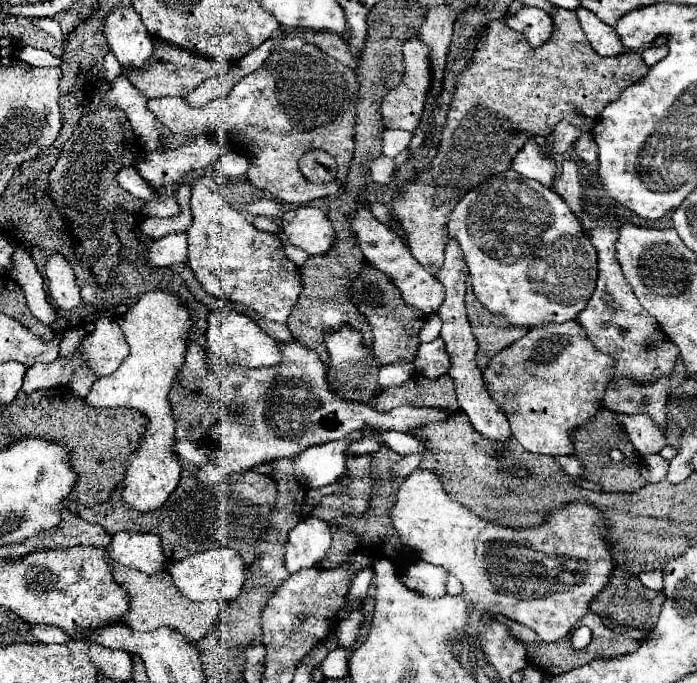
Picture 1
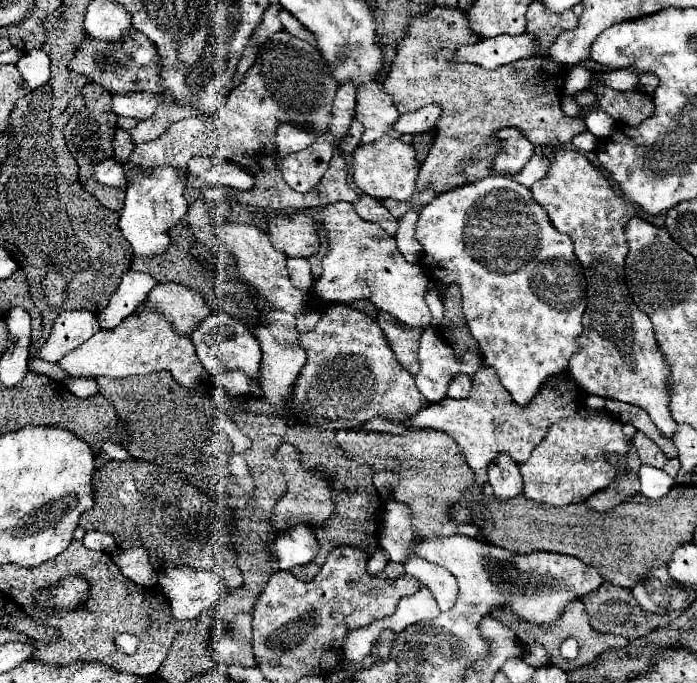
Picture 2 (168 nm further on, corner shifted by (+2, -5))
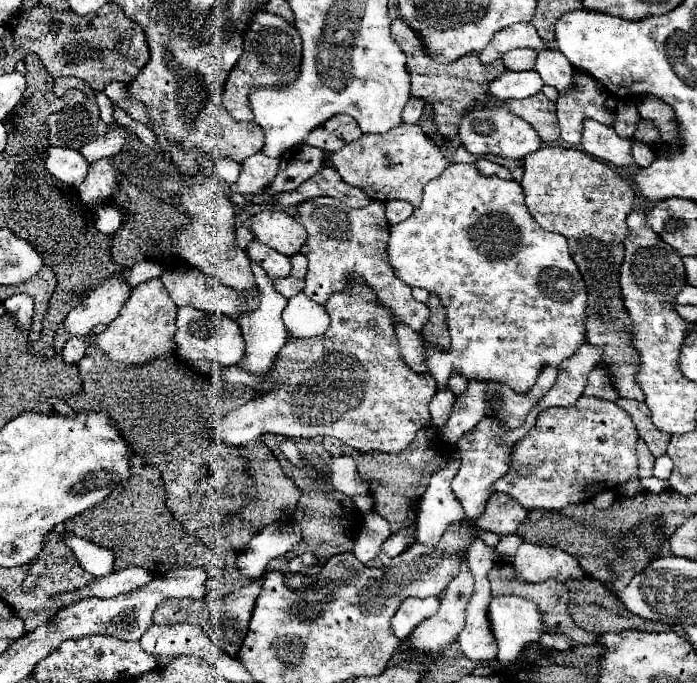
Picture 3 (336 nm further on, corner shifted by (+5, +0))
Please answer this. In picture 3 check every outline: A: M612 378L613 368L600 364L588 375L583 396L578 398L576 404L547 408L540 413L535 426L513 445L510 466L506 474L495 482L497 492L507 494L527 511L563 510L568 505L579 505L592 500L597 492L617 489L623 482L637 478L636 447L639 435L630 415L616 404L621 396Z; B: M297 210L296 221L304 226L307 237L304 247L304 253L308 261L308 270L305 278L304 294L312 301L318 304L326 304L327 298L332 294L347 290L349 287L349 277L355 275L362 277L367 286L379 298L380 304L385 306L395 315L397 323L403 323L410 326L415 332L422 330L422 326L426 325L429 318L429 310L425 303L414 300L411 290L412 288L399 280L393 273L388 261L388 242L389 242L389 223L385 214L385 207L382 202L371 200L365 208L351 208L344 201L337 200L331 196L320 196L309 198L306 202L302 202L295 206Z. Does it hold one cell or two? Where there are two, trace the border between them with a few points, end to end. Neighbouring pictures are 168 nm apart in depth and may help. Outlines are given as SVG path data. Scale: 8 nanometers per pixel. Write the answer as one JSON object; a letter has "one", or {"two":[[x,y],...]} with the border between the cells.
{"A":{"two":[[583,396],[602,397],[615,401]]},"B":"one"}

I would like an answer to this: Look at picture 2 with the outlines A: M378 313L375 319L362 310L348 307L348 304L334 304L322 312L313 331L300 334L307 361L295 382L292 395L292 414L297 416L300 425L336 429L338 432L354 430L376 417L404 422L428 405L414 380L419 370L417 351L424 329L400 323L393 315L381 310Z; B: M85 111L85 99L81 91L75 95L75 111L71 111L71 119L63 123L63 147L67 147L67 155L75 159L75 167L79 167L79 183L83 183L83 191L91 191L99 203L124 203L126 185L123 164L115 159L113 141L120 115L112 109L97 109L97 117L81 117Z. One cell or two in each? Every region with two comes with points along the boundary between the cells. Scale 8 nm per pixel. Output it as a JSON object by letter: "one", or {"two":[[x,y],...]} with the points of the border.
{"A":{"two":[[376,319],[376,323],[396,360],[413,376]]},"B":{"two":[[113,156],[97,162],[91,170],[92,176],[96,181],[106,186],[125,188]]}}

